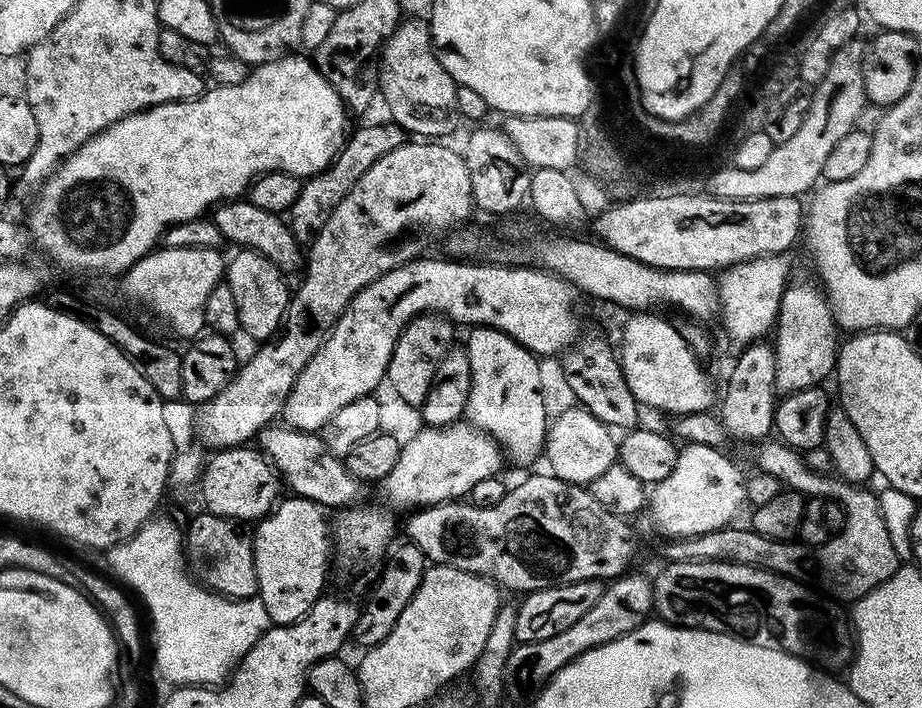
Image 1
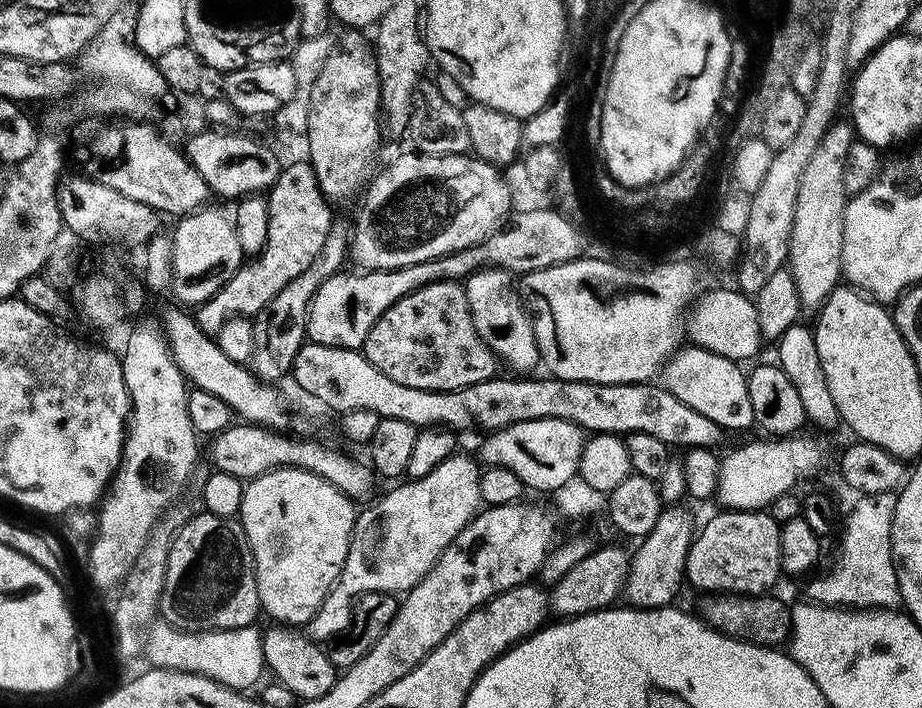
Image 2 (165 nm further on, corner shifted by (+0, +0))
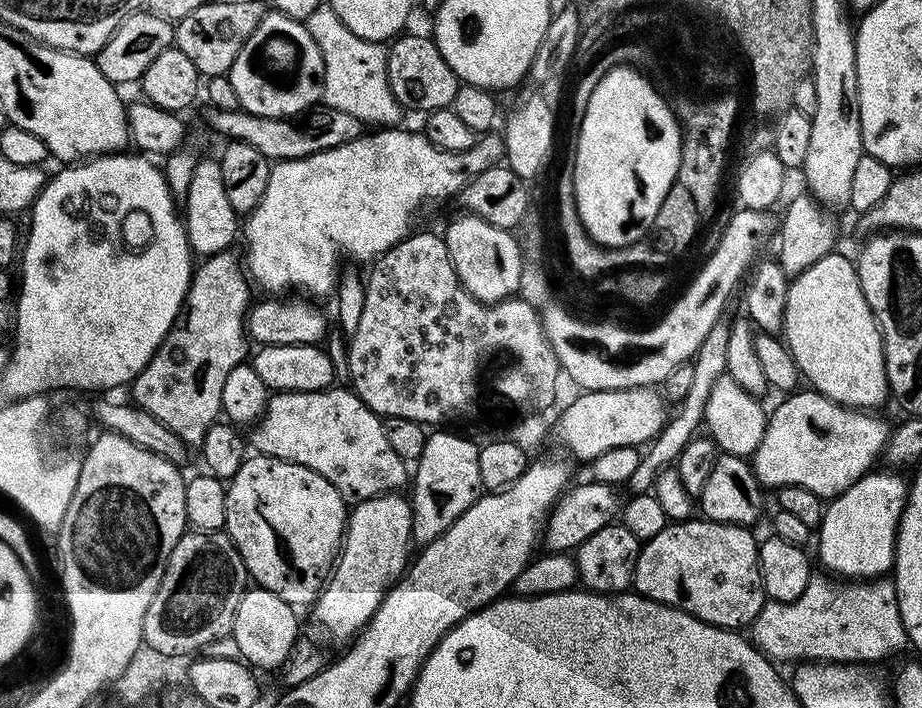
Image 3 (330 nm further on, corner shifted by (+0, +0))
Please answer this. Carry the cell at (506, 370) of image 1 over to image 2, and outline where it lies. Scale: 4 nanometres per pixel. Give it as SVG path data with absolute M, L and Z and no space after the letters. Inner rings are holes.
M481 266L463 281L464 293L468 299L468 310L472 315L474 330L480 335L488 349L496 355L497 361L501 365L504 364L508 368L513 368L513 373L528 374L532 371L531 368L535 364L541 363L540 351L538 350L538 342L534 338L534 330L532 322L528 318L527 312L524 311L524 306L521 304L518 297L517 289L514 287L514 280L509 273L503 268L493 268L491 266Z

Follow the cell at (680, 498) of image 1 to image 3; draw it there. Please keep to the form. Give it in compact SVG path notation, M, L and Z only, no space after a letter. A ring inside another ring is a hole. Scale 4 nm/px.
M796 390L785 395L784 401L773 412L771 409L762 442L750 457L752 470L761 485L768 487L769 484L772 490L796 485L812 491L814 495L821 498L841 496L847 488L854 486L854 482L868 475L876 459L878 461L881 459L884 445L887 444L890 435L890 424L887 424L882 417L876 416L880 414L845 408L843 404L827 400L821 392L800 391Z

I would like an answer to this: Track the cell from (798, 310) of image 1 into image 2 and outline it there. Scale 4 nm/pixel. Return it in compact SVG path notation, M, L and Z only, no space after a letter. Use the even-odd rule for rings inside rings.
M837 123L829 128L820 145L809 158L802 173L801 186L798 188L797 204L793 207L793 224L787 240L788 273L794 278L798 290L801 309L818 310L828 300L832 289L841 283L840 255L842 254L842 230L844 229L844 206L846 193L843 188L843 166L848 147L854 141L854 129L851 123Z

